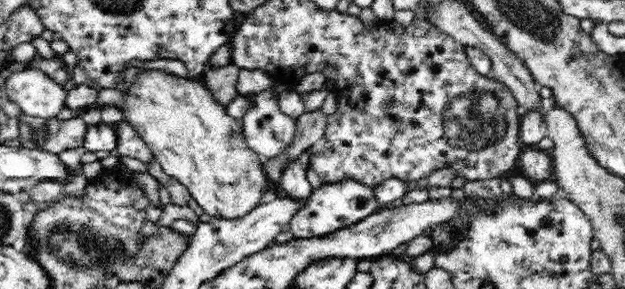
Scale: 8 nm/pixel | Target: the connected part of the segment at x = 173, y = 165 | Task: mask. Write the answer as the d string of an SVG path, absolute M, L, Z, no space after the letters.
M145 70L130 87L122 110L125 120L152 151L164 174L188 188L199 213L208 214L211 218L220 216L223 219L234 220L244 217L265 201L268 182L263 172L263 159L248 147L242 120L230 117L225 106L207 87L204 87L204 83L198 83L198 78L178 77L174 74L166 75L158 70Z

